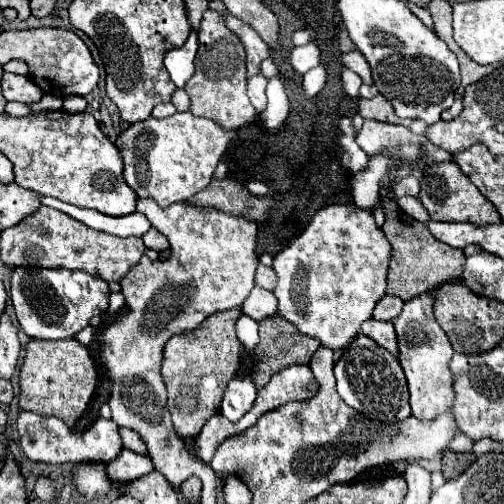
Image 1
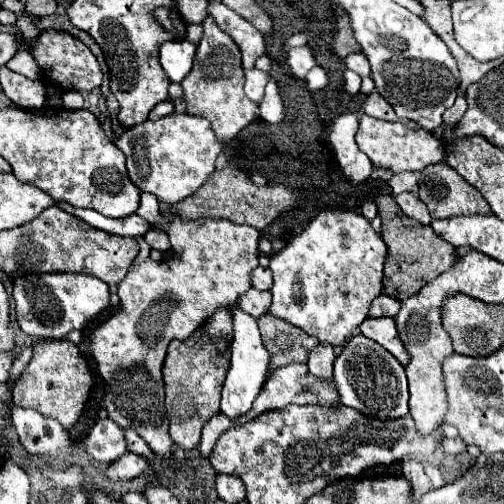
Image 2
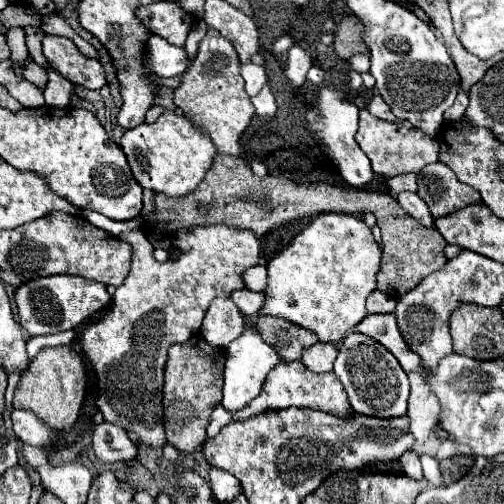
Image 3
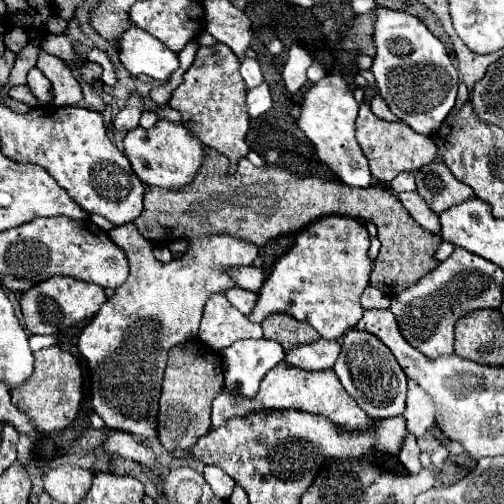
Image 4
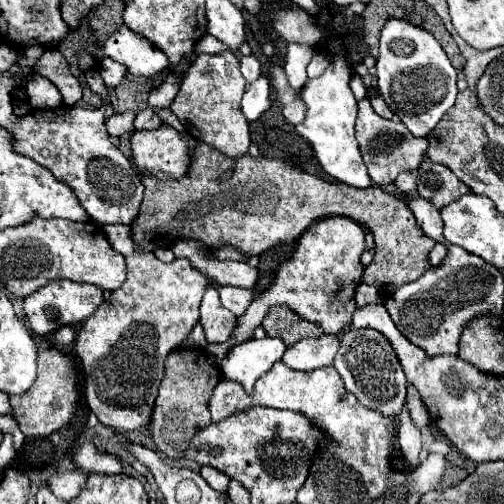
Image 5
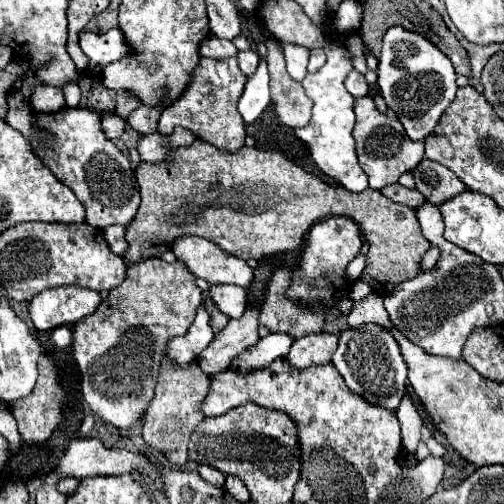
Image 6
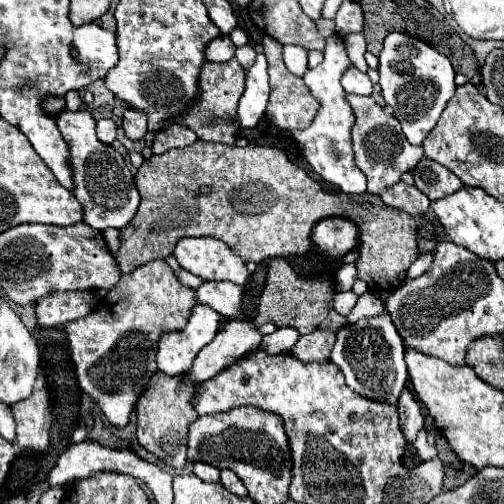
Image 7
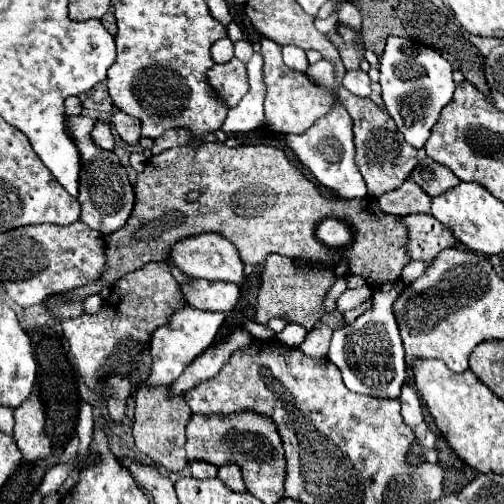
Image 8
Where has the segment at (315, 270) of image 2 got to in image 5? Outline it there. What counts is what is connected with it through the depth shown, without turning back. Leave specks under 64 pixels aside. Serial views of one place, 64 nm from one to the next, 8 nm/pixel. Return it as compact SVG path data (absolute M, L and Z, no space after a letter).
M328 216L328 218L322 218L316 224L312 224L300 236L294 256L280 266L272 286L266 292L262 292L248 306L244 316L238 318L232 338L224 344L206 346L208 362L214 366L220 366L224 356L236 344L252 338L252 330L256 330L260 326L260 322L266 316L266 312L270 310L270 306L276 306L276 304L290 306L304 320L310 320L310 322L322 326L322 330L326 334L340 334L346 326L350 326L352 312L356 310L354 292L356 292L356 286L360 284L362 272L364 272L364 268L360 264L362 252L364 252L364 228L358 222L344 218L344 216L342 218Z

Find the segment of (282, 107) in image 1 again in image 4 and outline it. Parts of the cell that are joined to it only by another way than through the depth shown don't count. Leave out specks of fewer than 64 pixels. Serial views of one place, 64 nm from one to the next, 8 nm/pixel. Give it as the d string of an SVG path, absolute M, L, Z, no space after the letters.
M262 82L260 86L248 90L246 110L248 110L250 118L258 118L260 114L268 112L270 108L272 108L272 98L270 98L270 90L268 90L266 82Z

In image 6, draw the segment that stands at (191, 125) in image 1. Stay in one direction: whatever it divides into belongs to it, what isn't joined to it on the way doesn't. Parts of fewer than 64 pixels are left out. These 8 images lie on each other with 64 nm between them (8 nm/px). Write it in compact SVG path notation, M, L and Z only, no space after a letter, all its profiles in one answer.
M158 132L154 134L146 134L140 144L138 144L138 152L140 152L140 158L144 162L162 162L162 160L168 160L170 158L170 150L164 146L166 138Z

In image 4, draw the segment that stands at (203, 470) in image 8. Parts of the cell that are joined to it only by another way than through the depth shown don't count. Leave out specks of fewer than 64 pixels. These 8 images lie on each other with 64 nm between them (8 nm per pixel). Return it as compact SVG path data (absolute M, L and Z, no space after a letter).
M204 466L204 478L206 482L210 484L210 488L214 490L214 494L220 498L220 500L228 500L232 490L234 490L234 480L224 472L220 470L218 466Z

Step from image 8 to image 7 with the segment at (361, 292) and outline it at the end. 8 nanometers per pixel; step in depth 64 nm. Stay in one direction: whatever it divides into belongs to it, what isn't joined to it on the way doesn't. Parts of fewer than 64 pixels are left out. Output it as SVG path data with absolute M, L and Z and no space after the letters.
M350 290L350 292L338 292L336 296L334 296L334 310L338 312L338 314L342 314L342 316L348 316L348 312L354 308L354 304L356 304L356 294Z

